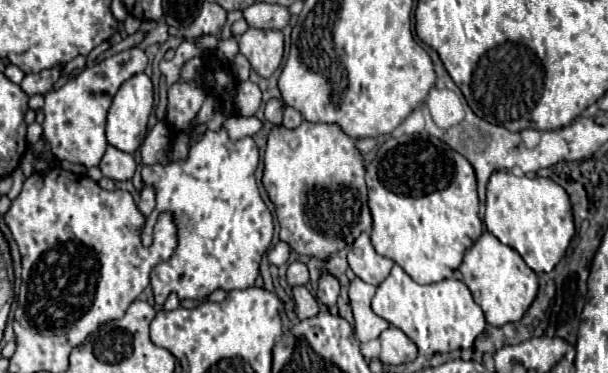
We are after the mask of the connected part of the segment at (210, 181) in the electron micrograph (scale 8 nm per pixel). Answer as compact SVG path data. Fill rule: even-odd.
M221 128L217 132L207 132L191 150L189 158L173 164L153 164L143 166L143 182L153 184L157 192L157 206L147 218L147 224L143 226L143 244L151 246L151 234L153 226L157 222L157 216L165 210L173 212L179 226L179 246L177 252L167 260L157 264L151 270L151 288L155 294L155 302L163 304L171 292L179 296L179 300L193 298L193 300L205 300L213 290L223 288L225 292L237 290L237 288L249 288L253 286L255 278L259 276L259 262L265 250L271 244L273 238L273 216L267 210L265 202L259 196L257 182L255 182L255 168L259 164L259 150L253 142L253 138L243 138L237 142L231 142L227 132Z

